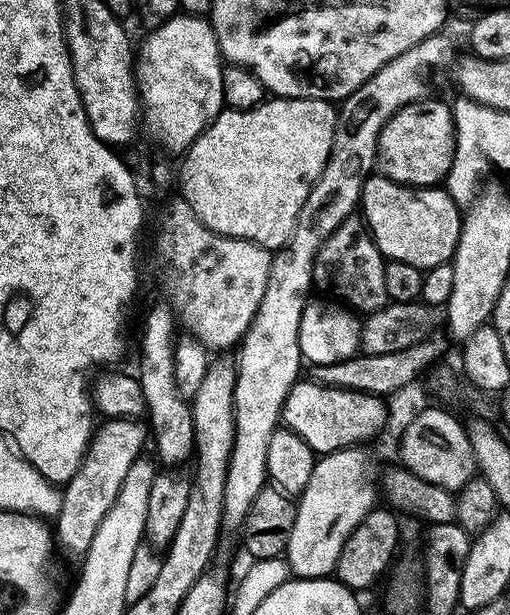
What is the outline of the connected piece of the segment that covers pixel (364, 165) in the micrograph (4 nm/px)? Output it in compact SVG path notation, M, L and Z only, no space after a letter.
M442 30L407 54L395 58L395 62L379 70L371 82L359 86L359 90L340 105L331 158L319 182L311 190L311 198L307 198L303 214L299 214L291 242L274 255L267 298L263 298L263 306L239 348L241 365L238 363L235 368L237 387L233 394L237 429L235 450L227 474L223 527L226 533L240 533L244 529L255 498L259 498L269 484L267 450L271 450L271 438L279 431L287 398L302 379L299 330L303 310L314 295L320 252L332 235L358 211L365 184L379 164L380 136L384 128L405 107L430 99L431 92L421 76L427 75L436 64L458 59L457 44L447 33Z

